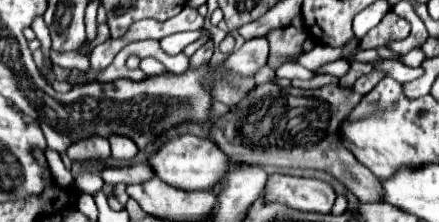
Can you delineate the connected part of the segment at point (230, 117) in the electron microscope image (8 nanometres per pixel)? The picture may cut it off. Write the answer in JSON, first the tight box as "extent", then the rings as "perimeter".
{"extent":[212,70,384,202],"perimeter":[[[372,70],[368,76],[360,76],[352,86],[328,84],[318,90],[302,90],[294,86],[282,88],[274,82],[260,84],[242,102],[238,102],[236,110],[212,122],[212,140],[230,154],[232,164],[250,162],[282,168],[320,168],[342,180],[346,188],[360,198],[360,202],[384,202],[380,178],[354,158],[354,154],[342,144],[340,136],[340,128],[354,106],[382,78],[382,72]]]}

